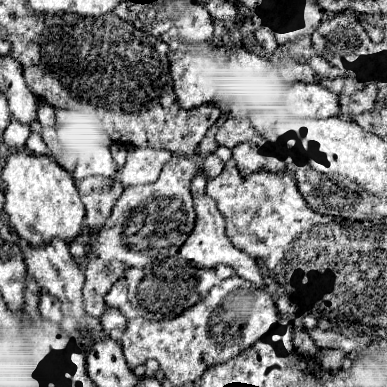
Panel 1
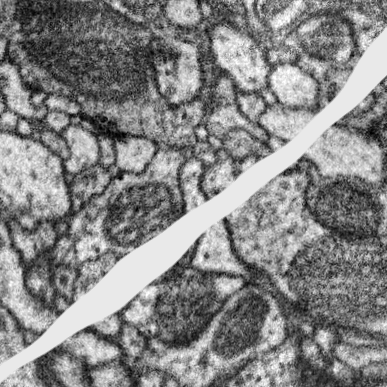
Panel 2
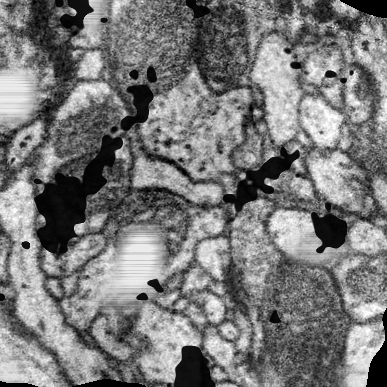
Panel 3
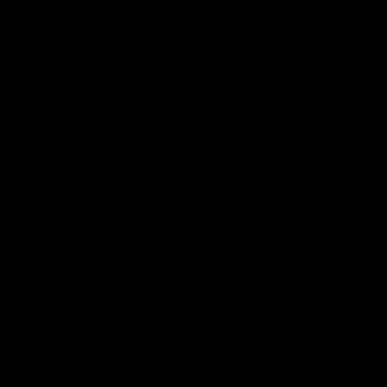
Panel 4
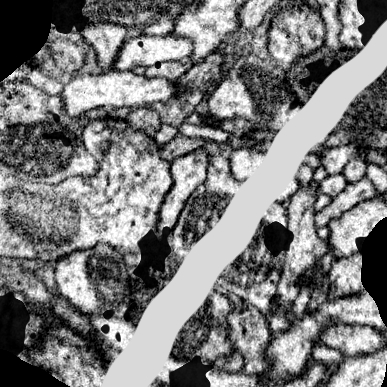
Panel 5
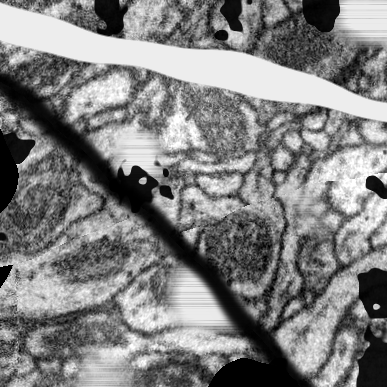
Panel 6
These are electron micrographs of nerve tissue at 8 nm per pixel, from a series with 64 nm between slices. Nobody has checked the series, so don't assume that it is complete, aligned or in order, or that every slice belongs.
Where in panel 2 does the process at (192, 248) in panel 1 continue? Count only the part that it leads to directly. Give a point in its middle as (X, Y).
(214, 253)

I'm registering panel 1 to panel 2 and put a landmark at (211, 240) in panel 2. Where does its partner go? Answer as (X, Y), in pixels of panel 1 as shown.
(204, 231)

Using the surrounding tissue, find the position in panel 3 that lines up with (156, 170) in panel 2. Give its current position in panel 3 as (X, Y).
(202, 226)

